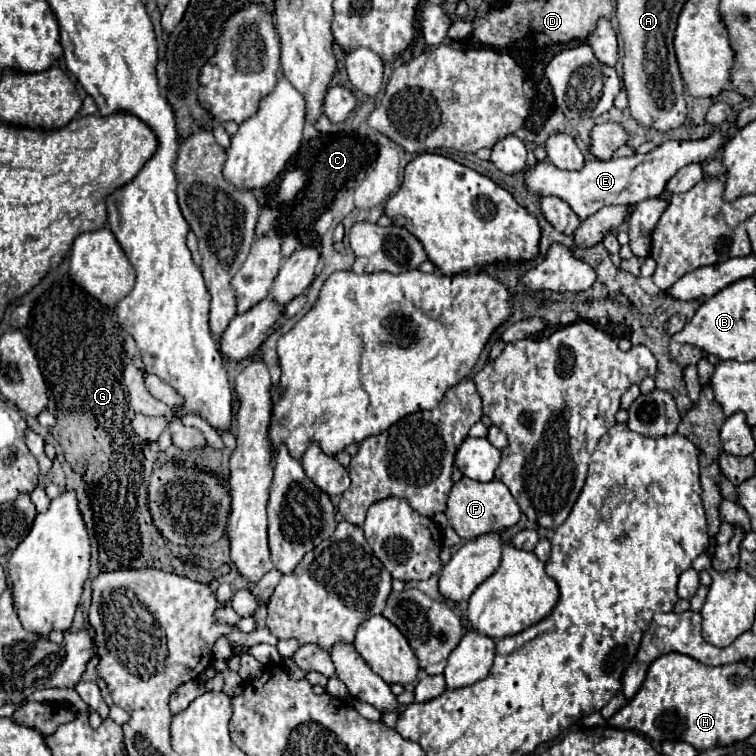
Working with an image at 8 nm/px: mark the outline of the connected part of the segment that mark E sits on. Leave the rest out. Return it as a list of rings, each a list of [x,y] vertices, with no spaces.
[[[722,131],[710,133],[704,139],[698,141],[664,141],[662,145],[654,147],[646,155],[632,155],[632,157],[620,157],[620,159],[610,159],[610,161],[588,161],[584,169],[572,173],[572,171],[562,171],[554,167],[550,161],[540,161],[530,173],[524,173],[526,185],[540,197],[544,195],[556,195],[564,199],[574,213],[580,219],[586,219],[594,215],[600,207],[606,205],[636,205],[644,199],[658,197],[668,179],[676,175],[678,169],[682,169],[688,163],[702,163],[710,161],[718,149],[726,143],[728,135]]]

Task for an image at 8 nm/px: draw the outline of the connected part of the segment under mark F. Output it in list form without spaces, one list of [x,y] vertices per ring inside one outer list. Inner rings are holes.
[[[462,477],[460,481],[454,483],[448,505],[446,505],[446,517],[452,525],[452,529],[462,537],[462,539],[476,539],[484,533],[490,531],[502,531],[520,521],[520,507],[516,505],[514,497],[508,493],[508,487],[502,481],[488,481],[488,483],[478,483],[468,477]]]

